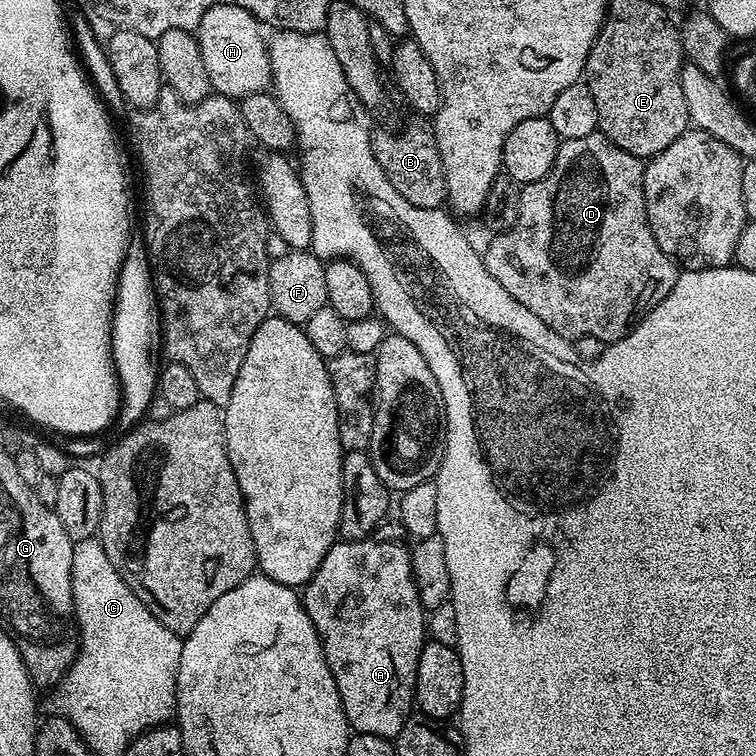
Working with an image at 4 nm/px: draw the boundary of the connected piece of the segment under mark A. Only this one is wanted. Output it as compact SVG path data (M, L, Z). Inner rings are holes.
M376 539L340 540L333 544L332 549L326 554L326 558L322 558L322 566L318 566L318 570L304 585L302 599L306 614L310 614L316 627L316 633L323 639L326 662L330 666L330 674L334 674L334 682L338 686L338 694L342 698L342 706L348 719L349 729L356 734L374 734L383 740L392 740L400 733L414 708L418 658L426 643L426 609L420 600L420 590L416 586L416 575L412 572L412 554L409 545L399 544L396 540Z

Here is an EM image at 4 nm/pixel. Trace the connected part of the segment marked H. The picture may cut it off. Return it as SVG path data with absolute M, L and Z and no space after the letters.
M221 2L206 14L194 30L198 46L202 50L202 66L210 74L213 93L233 98L269 91L272 83L272 67L268 57L268 40L265 29L249 8Z

